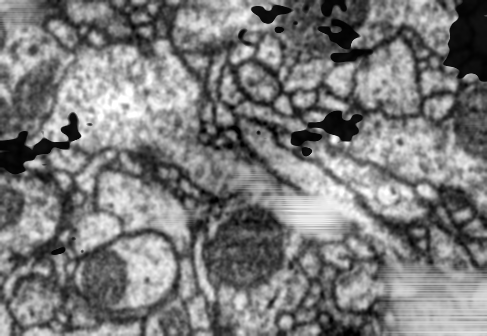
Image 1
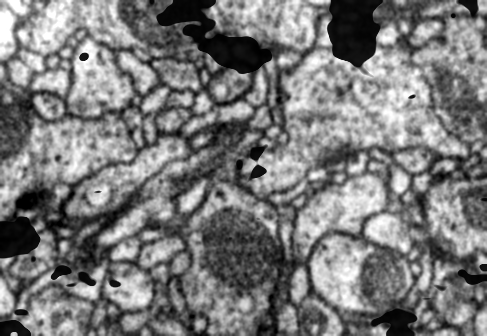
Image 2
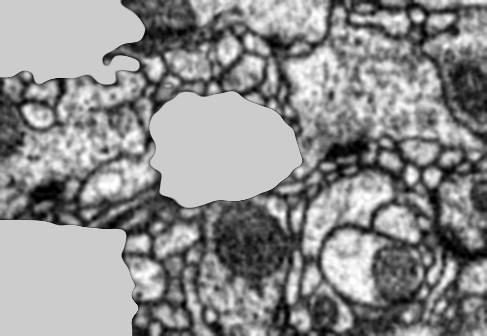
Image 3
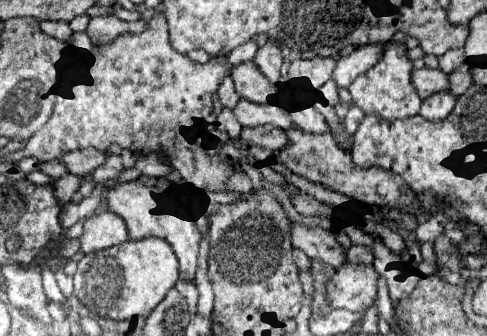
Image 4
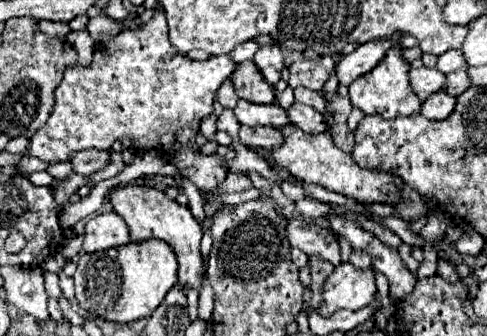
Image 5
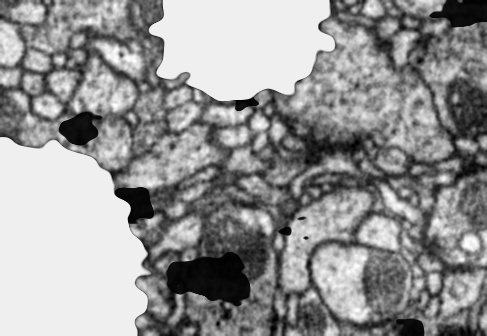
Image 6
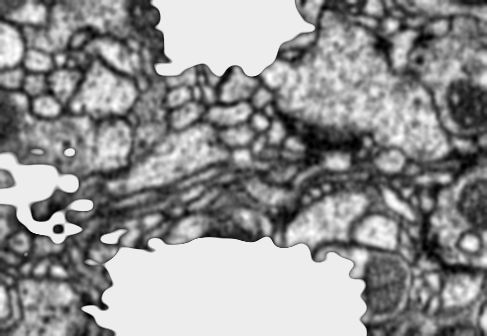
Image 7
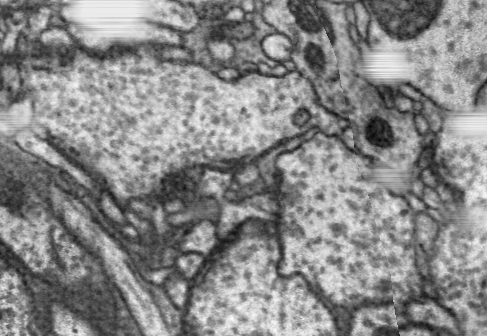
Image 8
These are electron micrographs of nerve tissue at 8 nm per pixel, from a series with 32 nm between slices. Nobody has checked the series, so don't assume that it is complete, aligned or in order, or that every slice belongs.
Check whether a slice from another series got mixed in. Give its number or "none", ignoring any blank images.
8

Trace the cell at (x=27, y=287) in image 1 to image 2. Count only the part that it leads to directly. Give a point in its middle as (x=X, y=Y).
(x=454, y=311)

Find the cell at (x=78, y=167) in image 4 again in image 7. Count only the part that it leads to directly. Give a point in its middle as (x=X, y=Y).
(x=391, y=162)

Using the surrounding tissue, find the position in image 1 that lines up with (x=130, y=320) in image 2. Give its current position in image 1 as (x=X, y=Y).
(x=356, y=320)

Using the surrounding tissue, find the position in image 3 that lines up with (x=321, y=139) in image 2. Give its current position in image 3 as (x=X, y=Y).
(x=332, y=130)

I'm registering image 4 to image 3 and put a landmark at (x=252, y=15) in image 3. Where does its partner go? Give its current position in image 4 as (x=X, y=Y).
(x=245, y=24)

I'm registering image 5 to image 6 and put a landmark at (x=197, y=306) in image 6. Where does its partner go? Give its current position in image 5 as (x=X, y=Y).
(x=289, y=306)

